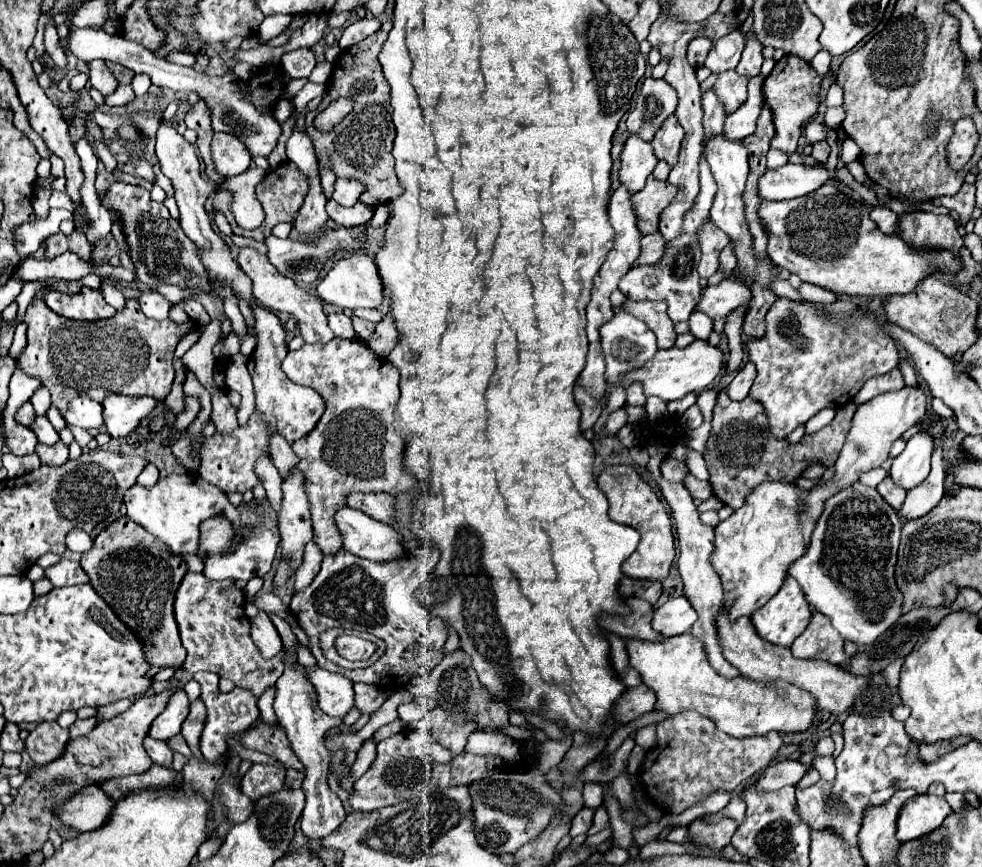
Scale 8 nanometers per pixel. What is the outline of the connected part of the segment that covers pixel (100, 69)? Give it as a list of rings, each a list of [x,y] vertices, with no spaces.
[[[96,61],[96,65],[90,65],[90,83],[94,89],[98,89],[104,97],[110,95],[116,87],[118,87],[118,81],[114,79],[114,75],[110,73],[110,69],[106,67],[104,61]]]

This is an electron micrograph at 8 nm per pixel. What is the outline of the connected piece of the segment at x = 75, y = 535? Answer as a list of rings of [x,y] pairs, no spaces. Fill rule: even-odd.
[[[74,529],[74,531],[70,531],[70,533],[66,535],[66,547],[68,547],[70,551],[86,553],[86,551],[92,547],[92,537],[90,537],[88,533],[84,533],[84,531]]]

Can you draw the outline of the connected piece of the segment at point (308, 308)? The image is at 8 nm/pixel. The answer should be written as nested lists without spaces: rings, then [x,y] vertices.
[[[242,249],[240,251],[240,259],[238,259],[242,271],[252,279],[252,293],[256,297],[256,301],[270,309],[270,311],[284,311],[284,313],[290,313],[298,319],[298,329],[300,329],[300,335],[304,339],[304,343],[328,343],[334,333],[330,331],[328,327],[328,319],[322,311],[322,301],[320,297],[300,289],[292,279],[280,275],[268,261],[268,257],[256,253],[254,249]]]

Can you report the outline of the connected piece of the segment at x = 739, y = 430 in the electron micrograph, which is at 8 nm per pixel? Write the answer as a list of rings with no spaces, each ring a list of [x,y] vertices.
[[[722,389],[718,393],[718,403],[714,407],[712,417],[712,431],[704,451],[704,459],[710,473],[708,481],[712,485],[714,497],[730,505],[732,509],[740,509],[744,505],[746,495],[766,479],[794,483],[812,463],[832,467],[850,431],[854,411],[856,403],[850,401],[844,407],[838,407],[836,417],[830,425],[812,435],[804,435],[798,443],[788,443],[786,439],[768,439],[768,435],[764,435],[764,423],[768,423],[768,419],[764,419],[764,407],[760,407],[760,403],[756,403],[752,397],[732,401],[726,395],[726,389]]]

